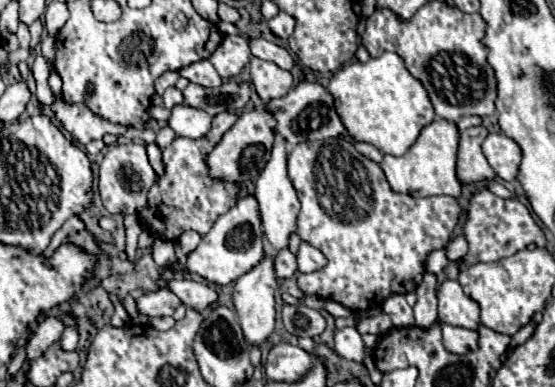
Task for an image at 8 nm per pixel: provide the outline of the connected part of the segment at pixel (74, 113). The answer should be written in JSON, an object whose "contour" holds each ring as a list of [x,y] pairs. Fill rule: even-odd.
{"contour":[[[56,99],[50,105],[50,109],[54,117],[62,123],[62,127],[72,135],[72,139],[76,139],[82,145],[90,143],[92,139],[102,139],[106,133],[122,135],[126,131],[126,127],[102,121],[102,117],[90,113],[90,109],[86,109],[84,103],[66,105],[62,99]]]}

